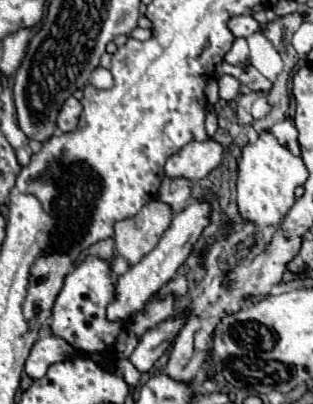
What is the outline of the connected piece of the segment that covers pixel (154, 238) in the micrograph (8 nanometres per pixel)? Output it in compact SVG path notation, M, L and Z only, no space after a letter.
M161 200L147 202L137 216L115 222L115 246L117 254L123 256L131 266L141 262L149 254L167 226L173 220L173 210Z

